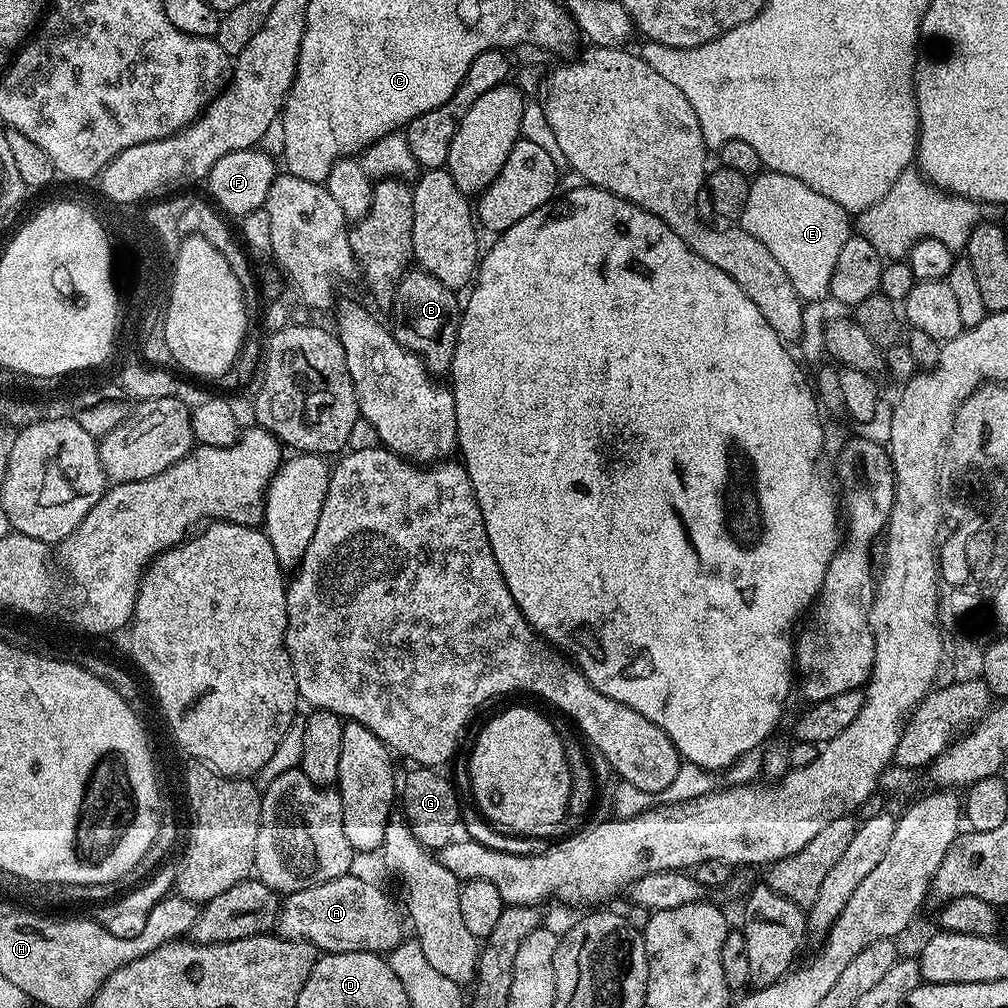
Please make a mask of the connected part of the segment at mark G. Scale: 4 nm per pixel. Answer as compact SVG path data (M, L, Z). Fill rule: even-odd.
M416 766L411 769L413 772L403 773L402 787L398 796L404 800L403 819L412 827L412 832L422 842L424 848L439 850L457 844L468 839L468 831L462 822L462 810L460 799L456 797L456 785L452 783L443 771L436 768L425 768Z

